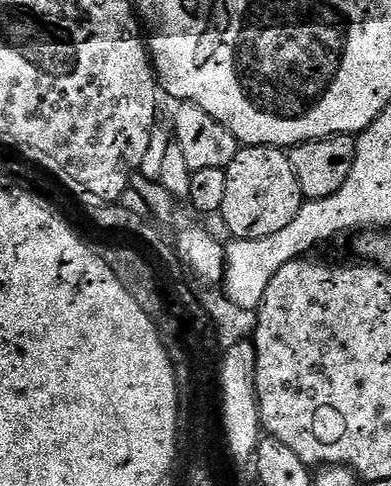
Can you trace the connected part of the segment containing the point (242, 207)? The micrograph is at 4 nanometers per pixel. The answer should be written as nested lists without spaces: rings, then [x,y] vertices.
[[[242,147],[235,158],[225,169],[227,174],[227,190],[223,194],[223,206],[219,213],[220,219],[225,219],[229,227],[229,236],[234,240],[247,238],[267,238],[267,234],[275,234],[283,230],[299,214],[303,203],[301,187],[295,178],[295,170],[291,166],[288,155],[280,148],[250,148]]]

